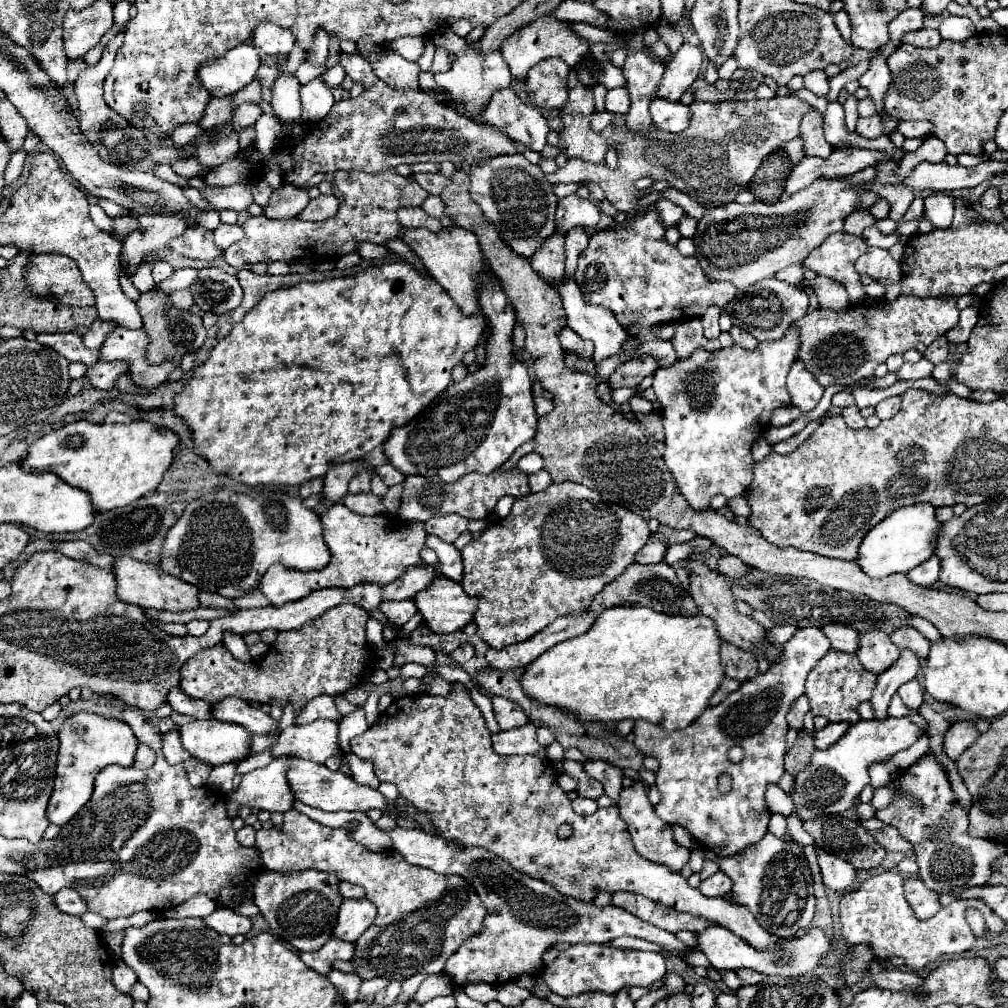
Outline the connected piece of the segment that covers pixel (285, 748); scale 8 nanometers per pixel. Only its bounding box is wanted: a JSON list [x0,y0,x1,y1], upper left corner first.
[270,720,338,764]

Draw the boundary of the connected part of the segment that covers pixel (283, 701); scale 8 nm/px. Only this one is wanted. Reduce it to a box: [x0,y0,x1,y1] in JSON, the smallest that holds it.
[180,604,372,716]

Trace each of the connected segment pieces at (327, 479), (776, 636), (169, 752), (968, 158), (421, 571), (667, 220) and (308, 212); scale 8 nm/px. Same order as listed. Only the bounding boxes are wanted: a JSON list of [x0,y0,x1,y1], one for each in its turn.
[[322,462,364,502],[766,624,798,644],[162,728,190,764],[957,153,990,167],[382,568,436,600],[656,198,684,228],[298,196,340,222]]

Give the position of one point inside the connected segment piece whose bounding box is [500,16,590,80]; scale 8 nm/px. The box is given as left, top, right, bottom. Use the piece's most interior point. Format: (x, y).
(545, 38)

